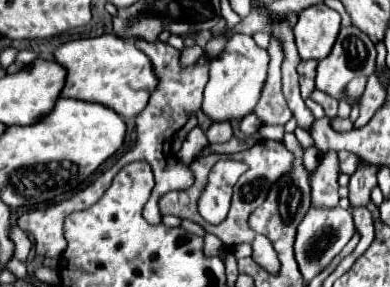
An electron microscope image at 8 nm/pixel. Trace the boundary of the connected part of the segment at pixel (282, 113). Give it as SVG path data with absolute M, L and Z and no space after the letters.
M271 39L269 45L269 55L271 55L271 63L269 63L269 79L265 83L263 95L255 107L255 115L259 115L263 119L263 123L271 123L271 125L285 125L291 119L291 111L285 103L285 97L281 93L281 61L283 61L283 51L281 51L281 43L279 39Z

